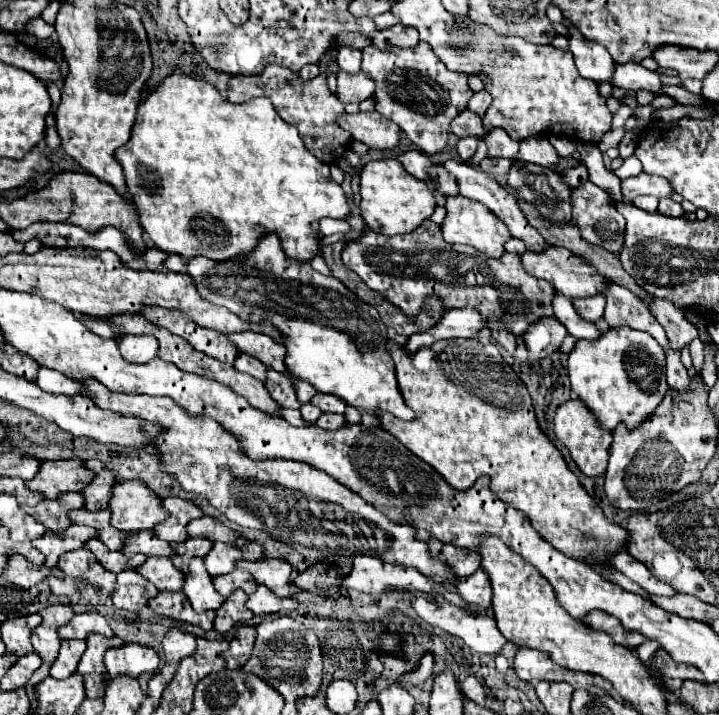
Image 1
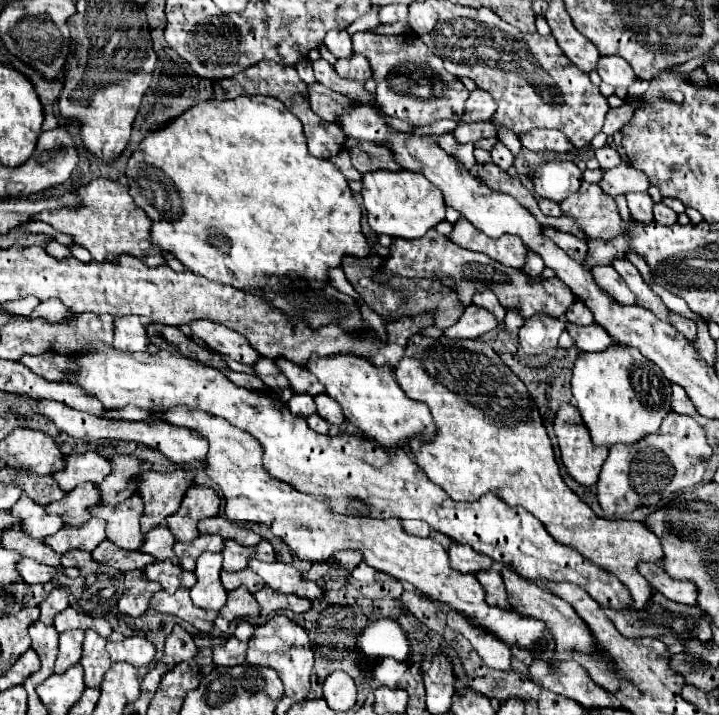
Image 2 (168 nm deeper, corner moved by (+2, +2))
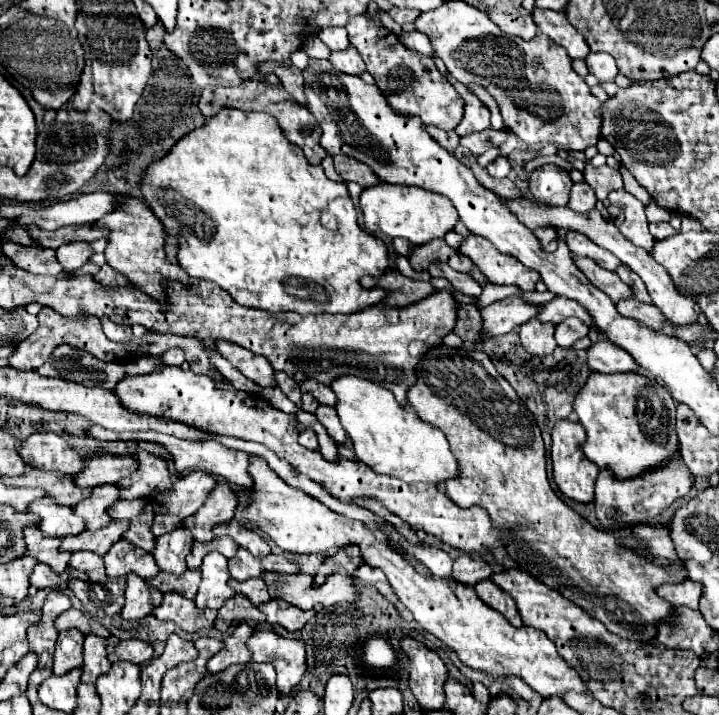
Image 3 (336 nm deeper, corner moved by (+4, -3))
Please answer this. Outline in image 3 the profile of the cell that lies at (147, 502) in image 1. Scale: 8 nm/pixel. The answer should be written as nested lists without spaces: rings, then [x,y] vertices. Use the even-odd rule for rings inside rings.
[[[191,472],[183,478],[179,478],[167,494],[157,494],[157,502],[161,506],[167,506],[167,512],[157,512],[153,522],[153,534],[163,536],[165,532],[171,532],[173,528],[179,528],[187,516],[191,516],[195,510],[201,508],[201,504],[207,500],[209,492],[215,488],[217,480],[211,478],[205,472]]]

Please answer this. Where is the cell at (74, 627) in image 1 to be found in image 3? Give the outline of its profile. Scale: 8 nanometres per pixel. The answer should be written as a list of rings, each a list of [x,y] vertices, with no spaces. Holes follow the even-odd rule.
[[[69,608],[67,612],[63,612],[63,614],[55,620],[55,628],[57,628],[59,632],[61,632],[61,630],[65,630],[65,628],[77,628],[77,630],[81,630],[83,634],[93,632],[93,630],[91,630],[91,626],[89,626],[89,624],[85,624],[83,614],[81,614],[79,610],[75,610],[75,608]]]

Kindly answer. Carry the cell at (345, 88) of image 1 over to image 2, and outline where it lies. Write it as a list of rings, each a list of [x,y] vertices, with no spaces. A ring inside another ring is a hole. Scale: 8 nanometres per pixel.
[[[353,55],[351,59],[339,59],[335,63],[335,71],[343,79],[351,79],[351,81],[359,81],[359,83],[365,83],[373,75],[369,61],[363,59],[363,55]]]

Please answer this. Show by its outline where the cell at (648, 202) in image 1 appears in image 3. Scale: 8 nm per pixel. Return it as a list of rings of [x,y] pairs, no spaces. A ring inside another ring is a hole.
[[[617,190],[611,194],[611,202],[615,206],[621,208],[623,212],[623,222],[619,224],[619,230],[621,234],[631,240],[635,246],[641,246],[645,248],[647,252],[653,250],[653,236],[649,234],[649,228],[647,228],[647,218],[645,218],[645,206],[635,198],[631,196],[629,192],[625,190]]]

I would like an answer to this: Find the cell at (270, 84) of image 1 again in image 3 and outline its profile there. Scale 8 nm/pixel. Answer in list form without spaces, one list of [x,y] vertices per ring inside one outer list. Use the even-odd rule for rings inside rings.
[[[267,76],[265,82],[261,78],[249,80],[249,82],[243,82],[241,86],[233,86],[233,88],[205,88],[203,94],[201,94],[201,100],[199,100],[201,114],[205,118],[211,118],[221,108],[239,108],[239,110],[261,110],[261,112],[269,112],[279,122],[279,128],[281,128],[281,132],[285,132],[285,138],[289,142],[297,144],[305,152],[305,156],[307,156],[307,160],[311,164],[321,164],[321,160],[327,156],[327,152],[319,144],[321,126],[317,124],[317,120],[313,120],[313,114],[305,106],[297,104],[285,92],[285,88],[281,88],[281,84],[279,84],[279,80],[275,76]]]

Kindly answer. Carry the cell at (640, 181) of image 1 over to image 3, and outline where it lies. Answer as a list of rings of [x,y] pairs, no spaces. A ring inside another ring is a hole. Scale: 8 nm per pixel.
[[[585,162],[585,168],[583,168],[583,178],[585,182],[595,190],[595,196],[597,200],[607,200],[607,194],[611,190],[619,190],[623,188],[623,180],[621,180],[621,174],[613,168],[609,168],[607,164],[605,166],[591,166],[591,162]]]

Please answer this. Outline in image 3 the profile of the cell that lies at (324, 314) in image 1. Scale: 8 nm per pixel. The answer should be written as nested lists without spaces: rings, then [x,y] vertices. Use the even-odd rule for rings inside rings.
[[[341,376],[331,384],[331,388],[339,398],[337,414],[341,418],[341,424],[345,428],[347,436],[353,442],[353,450],[355,450],[357,458],[363,464],[367,464],[371,470],[375,470],[377,474],[401,478],[403,482],[429,482],[429,484],[435,484],[435,486],[449,480],[449,478],[459,476],[457,460],[447,446],[445,434],[439,432],[439,428],[433,428],[431,424],[423,422],[411,408],[401,408],[395,402],[395,396],[387,388],[383,388],[383,386],[379,386],[371,380],[357,378],[357,376]]]

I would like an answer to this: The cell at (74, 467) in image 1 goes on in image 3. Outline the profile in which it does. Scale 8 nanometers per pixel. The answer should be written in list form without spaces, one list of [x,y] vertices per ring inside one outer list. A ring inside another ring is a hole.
[[[95,456],[87,462],[83,472],[75,476],[79,488],[95,488],[103,484],[117,484],[137,470],[137,458],[133,456]]]

